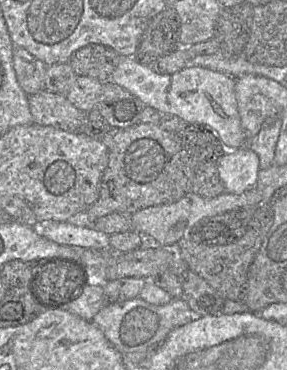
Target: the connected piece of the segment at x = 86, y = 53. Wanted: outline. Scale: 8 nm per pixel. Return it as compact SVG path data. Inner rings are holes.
M89 44L75 51L68 64L72 67L77 76L86 76L104 82L110 80L113 71L122 57L127 56L121 56L111 47L99 44Z

